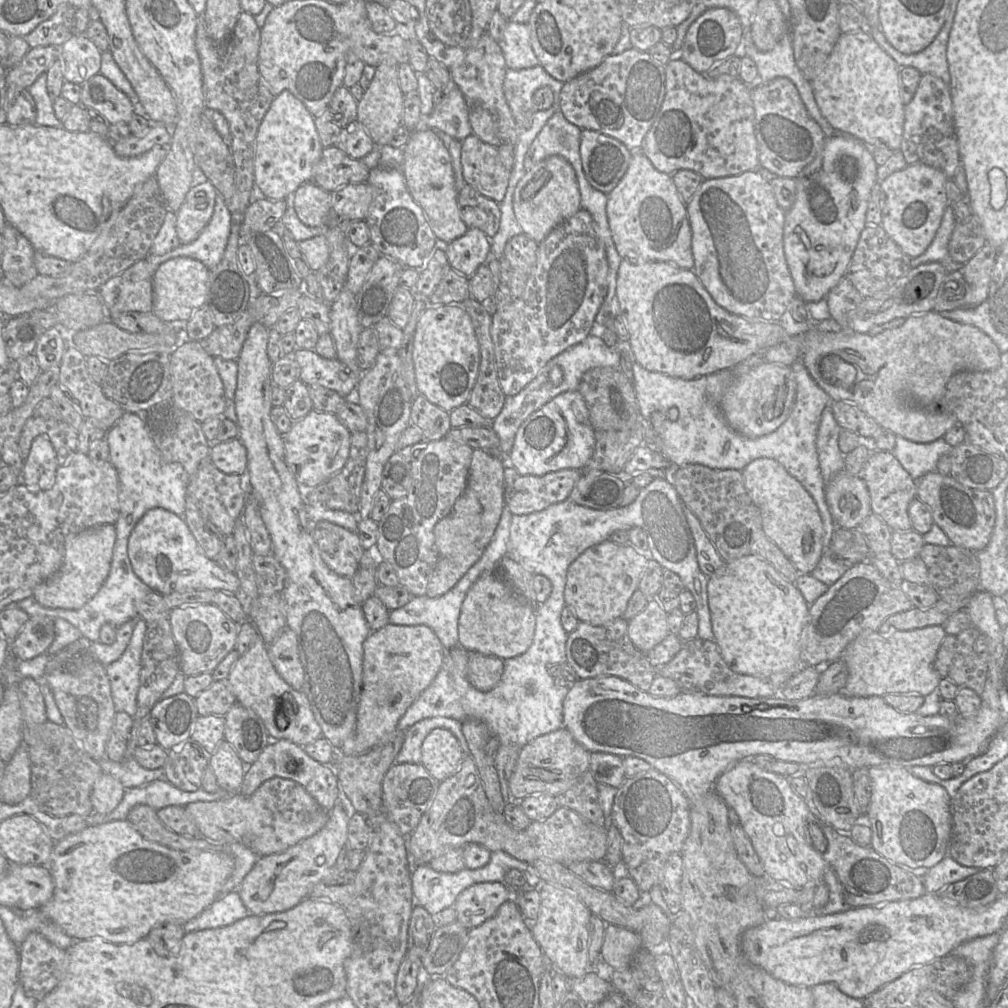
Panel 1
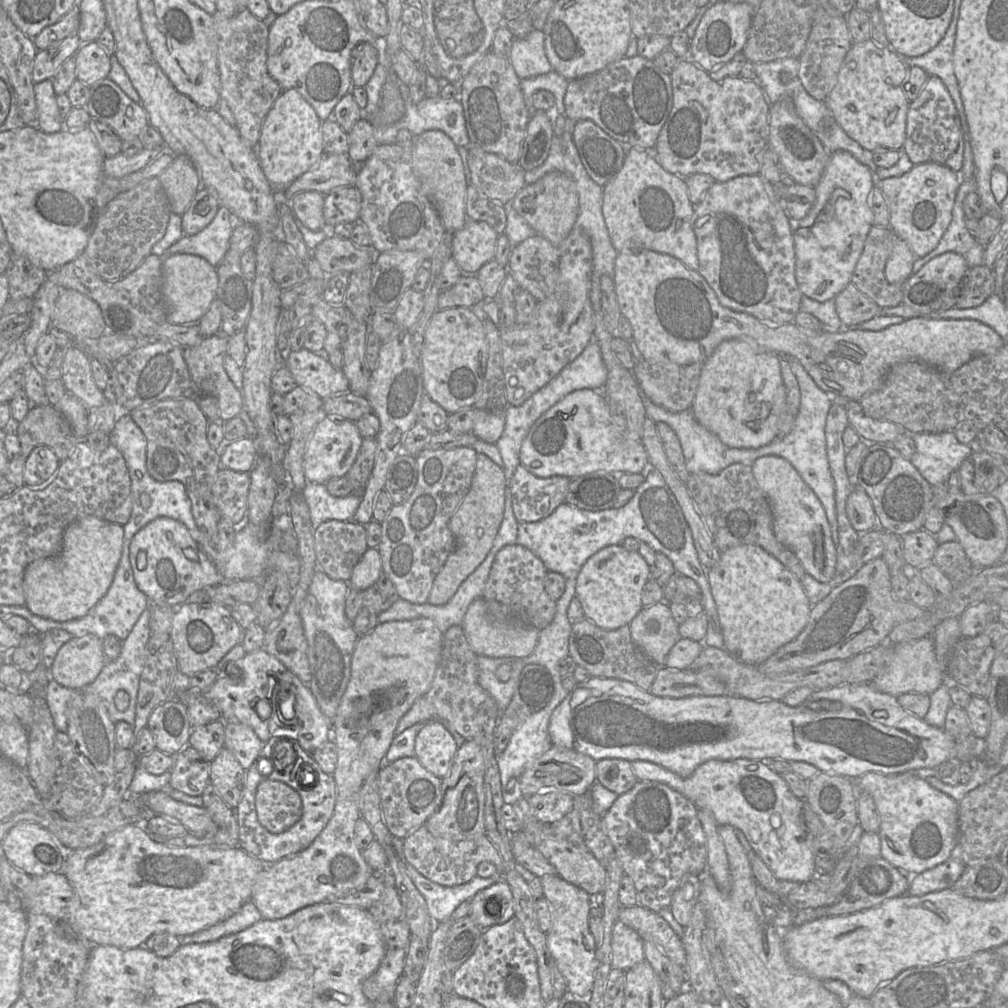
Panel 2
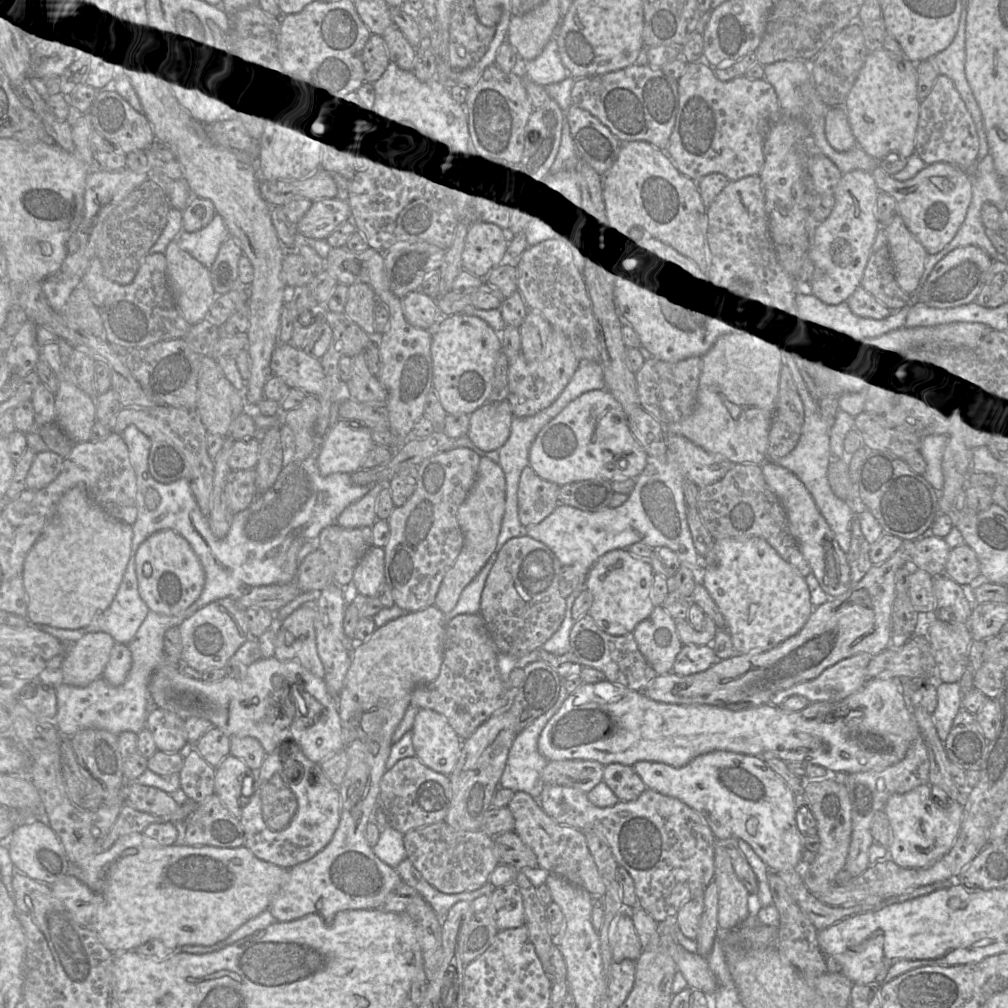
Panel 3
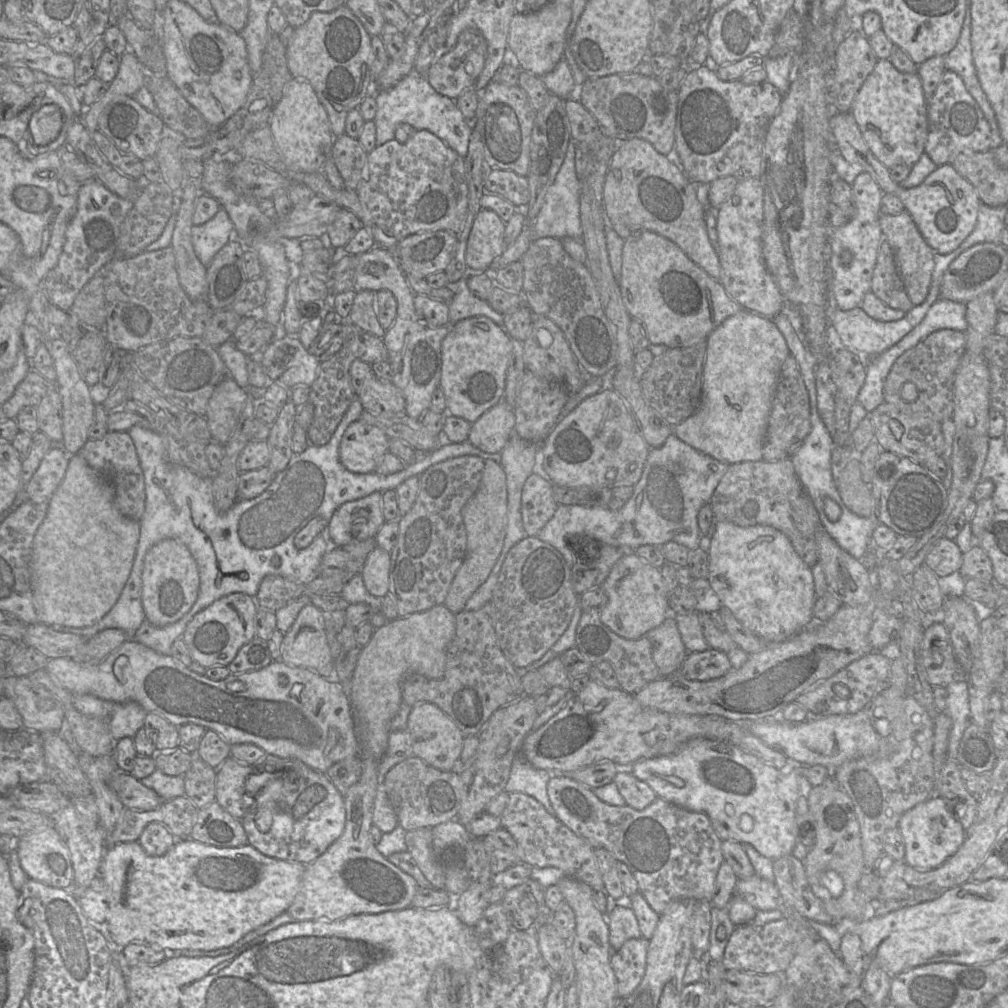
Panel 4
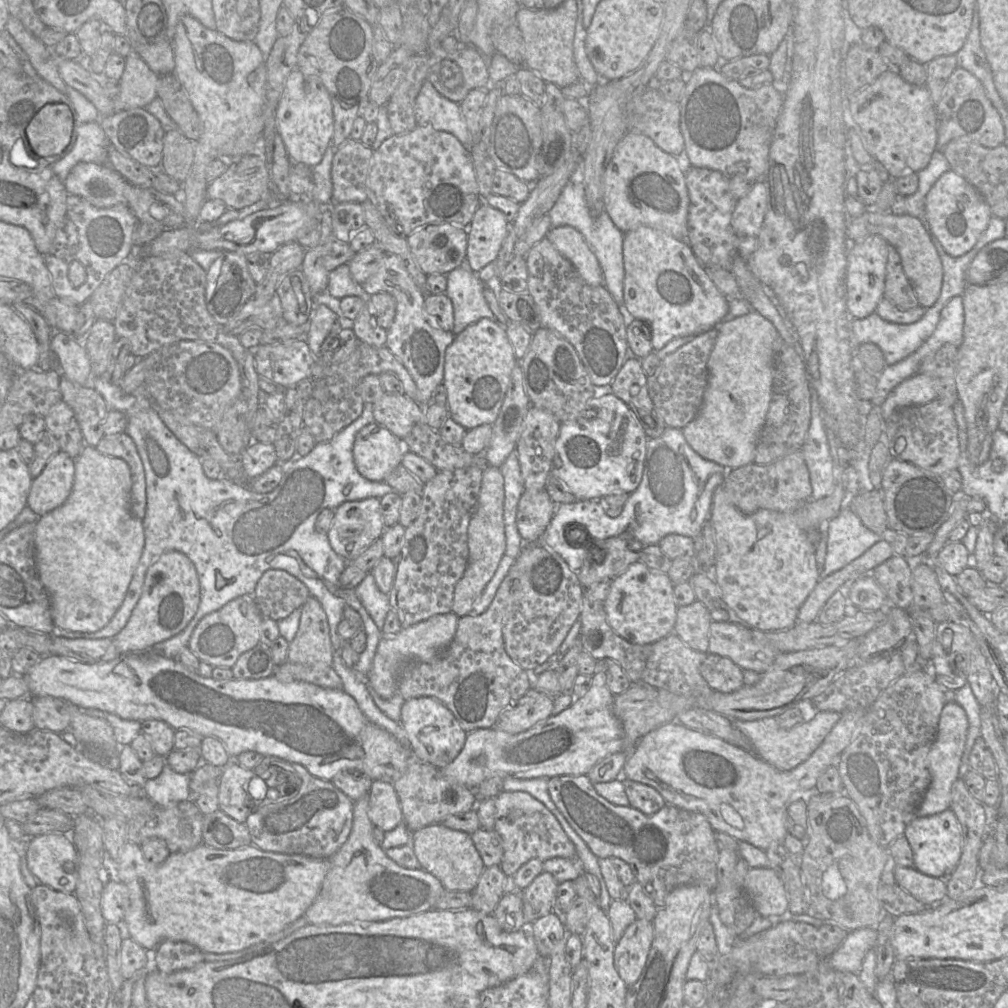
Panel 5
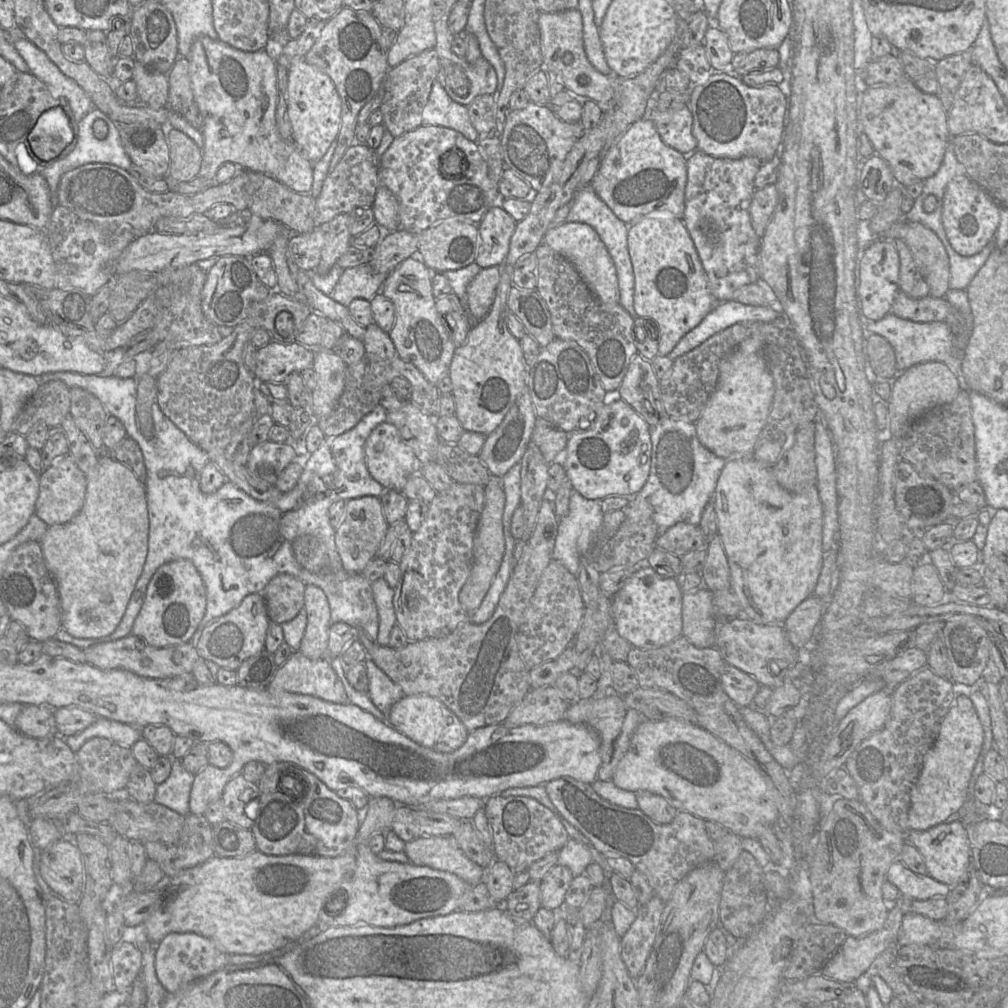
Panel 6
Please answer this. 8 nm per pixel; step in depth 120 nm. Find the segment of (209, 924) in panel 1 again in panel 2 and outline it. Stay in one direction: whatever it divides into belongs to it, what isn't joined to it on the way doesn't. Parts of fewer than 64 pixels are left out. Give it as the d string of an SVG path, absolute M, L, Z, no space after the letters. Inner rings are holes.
M252 901L245 902L230 918L192 935L178 937L180 946L216 941L221 937L238 933L260 921L262 916Z

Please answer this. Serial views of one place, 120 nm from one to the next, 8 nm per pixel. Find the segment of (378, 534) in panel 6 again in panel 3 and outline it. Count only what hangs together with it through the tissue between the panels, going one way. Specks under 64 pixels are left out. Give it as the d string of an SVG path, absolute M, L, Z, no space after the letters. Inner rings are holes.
M375 484L358 501L347 506L338 516L337 525L345 528L371 527L377 520L376 505L383 484Z

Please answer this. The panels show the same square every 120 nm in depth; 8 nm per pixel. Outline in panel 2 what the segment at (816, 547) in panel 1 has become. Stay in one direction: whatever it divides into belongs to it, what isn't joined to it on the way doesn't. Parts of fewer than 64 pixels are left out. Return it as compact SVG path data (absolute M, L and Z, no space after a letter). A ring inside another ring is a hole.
M760 457L753 462L751 469L758 486L771 505L773 530L777 540L796 555L807 574L819 582L829 583L836 571L836 547L825 510L818 497L782 457Z

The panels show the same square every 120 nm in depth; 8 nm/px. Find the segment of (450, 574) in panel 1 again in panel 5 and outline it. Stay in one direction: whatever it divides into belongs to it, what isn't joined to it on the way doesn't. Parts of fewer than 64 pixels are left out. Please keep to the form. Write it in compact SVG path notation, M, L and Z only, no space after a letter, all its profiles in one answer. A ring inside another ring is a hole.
M486 464L483 470L477 508L468 526L468 564L454 589L452 611L458 617L471 612L474 602L493 577L506 550L504 502L504 476L499 467Z

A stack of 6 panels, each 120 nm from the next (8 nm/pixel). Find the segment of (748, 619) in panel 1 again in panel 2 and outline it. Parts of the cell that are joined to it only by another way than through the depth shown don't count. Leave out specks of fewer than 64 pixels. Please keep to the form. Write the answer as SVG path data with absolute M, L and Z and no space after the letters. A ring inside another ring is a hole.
M740 545L733 547L721 553L720 560L717 565L707 572L708 582L711 588L712 597L714 599L720 626L722 628L724 649L736 660L741 663L757 666L766 661L772 656L780 647L794 640L805 628L811 611L811 603L804 591L800 580L774 556L766 552L756 545Z

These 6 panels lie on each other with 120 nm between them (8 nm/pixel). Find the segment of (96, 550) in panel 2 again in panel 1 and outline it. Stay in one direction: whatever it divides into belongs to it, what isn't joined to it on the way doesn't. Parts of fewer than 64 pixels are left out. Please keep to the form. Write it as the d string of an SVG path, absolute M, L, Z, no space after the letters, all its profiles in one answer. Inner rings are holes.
M113 524L97 525L67 536L60 569L50 579L37 585L32 596L44 607L80 609L92 599L108 577L115 541L116 528Z

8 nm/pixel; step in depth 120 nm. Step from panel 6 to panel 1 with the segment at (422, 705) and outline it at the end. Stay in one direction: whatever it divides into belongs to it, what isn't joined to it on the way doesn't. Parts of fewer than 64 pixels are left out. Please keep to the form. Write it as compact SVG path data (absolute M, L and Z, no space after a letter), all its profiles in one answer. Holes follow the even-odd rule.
M443 728L433 729L421 746L421 764L439 782L460 770L464 756L456 737Z

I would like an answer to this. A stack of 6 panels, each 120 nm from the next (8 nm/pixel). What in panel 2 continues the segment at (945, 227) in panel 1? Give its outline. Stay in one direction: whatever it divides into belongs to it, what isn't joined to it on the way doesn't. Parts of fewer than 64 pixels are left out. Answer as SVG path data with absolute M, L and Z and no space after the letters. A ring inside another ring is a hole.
M975 178L963 179L959 185L954 206L952 209L951 222L941 237L938 245L924 257L916 257L912 272L917 272L931 259L945 252L956 252L961 254L968 267L984 265L984 244L970 234L965 225L965 213L963 201L970 192L976 191Z

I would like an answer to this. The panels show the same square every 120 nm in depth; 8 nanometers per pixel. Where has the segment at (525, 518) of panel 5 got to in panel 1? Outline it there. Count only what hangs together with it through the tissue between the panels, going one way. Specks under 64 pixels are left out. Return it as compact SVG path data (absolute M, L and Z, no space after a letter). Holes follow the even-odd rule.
M513 466L504 468L504 502L512 515L527 515L567 500L581 475L581 469L562 469L543 476L521 475Z

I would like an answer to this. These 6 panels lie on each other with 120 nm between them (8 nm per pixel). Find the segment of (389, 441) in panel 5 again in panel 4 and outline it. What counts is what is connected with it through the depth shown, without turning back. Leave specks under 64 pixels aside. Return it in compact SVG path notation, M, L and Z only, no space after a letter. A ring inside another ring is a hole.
M356 420L345 430L339 446L339 458L342 465L351 472L375 472L381 458L389 451L389 437L378 427Z

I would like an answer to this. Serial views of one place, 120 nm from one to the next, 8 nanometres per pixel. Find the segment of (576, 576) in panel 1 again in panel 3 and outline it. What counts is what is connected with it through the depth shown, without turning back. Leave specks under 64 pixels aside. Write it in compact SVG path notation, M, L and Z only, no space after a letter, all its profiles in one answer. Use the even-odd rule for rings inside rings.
M614 549L601 556L587 573L585 588L593 595L588 614L606 633L622 636L633 632L637 624L648 618L655 606L650 598L654 571L649 559L640 559L628 549Z

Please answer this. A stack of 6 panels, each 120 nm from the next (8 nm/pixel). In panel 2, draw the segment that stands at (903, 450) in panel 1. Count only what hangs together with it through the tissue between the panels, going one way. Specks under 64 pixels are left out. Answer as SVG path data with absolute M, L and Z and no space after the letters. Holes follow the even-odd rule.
M953 431L909 434L916 446L910 462L932 487L947 485L950 474L972 454L970 446L960 443Z

